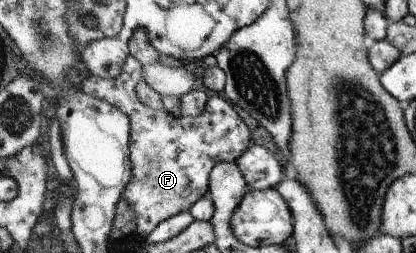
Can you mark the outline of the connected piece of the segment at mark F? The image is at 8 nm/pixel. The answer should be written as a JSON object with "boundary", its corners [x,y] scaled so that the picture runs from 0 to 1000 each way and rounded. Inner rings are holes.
{"boundary":[[[315,217],[300,253],[296,289],[281,312],[248,312],[243,300],[209,296],[192,324],[214,375],[269,407],[291,439],[310,451],[317,470],[317,632],[322,652],[322,704],[310,727],[300,779],[313,794],[332,850],[329,921],[363,929],[387,874],[430,842],[454,830],[481,783],[498,779],[507,747],[507,684],[531,640],[563,640],[587,597],[603,577],[603,522],[575,447],[565,439],[555,403],[531,391],[526,372],[510,368],[493,415],[493,439],[476,458],[416,455],[394,431],[377,439],[358,423],[332,372],[332,344],[349,312],[346,249]]]}

